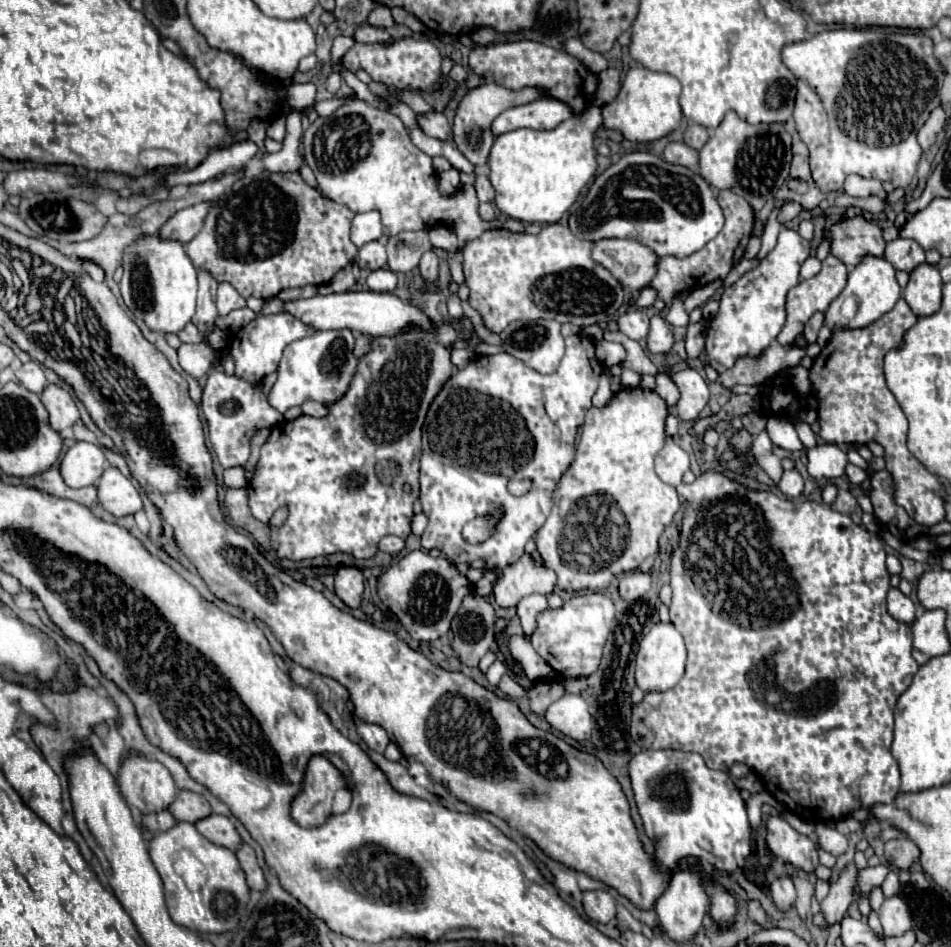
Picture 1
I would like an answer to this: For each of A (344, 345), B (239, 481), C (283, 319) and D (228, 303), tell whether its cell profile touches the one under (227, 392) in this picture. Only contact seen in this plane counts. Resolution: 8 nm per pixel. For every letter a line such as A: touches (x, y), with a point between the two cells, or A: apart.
A: touches (273, 406)
B: touches (234, 467)
C: touches (246, 380)
D: apart

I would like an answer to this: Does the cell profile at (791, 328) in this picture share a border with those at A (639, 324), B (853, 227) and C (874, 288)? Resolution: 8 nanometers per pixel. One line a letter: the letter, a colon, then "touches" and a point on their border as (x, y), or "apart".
A: apart
B: touches (840, 260)
C: touches (840, 292)

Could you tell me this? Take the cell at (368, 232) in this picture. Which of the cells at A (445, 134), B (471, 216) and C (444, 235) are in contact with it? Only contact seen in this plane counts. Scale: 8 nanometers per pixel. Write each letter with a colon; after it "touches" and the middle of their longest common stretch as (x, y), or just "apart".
A: apart
B: touches (380, 218)
C: apart

